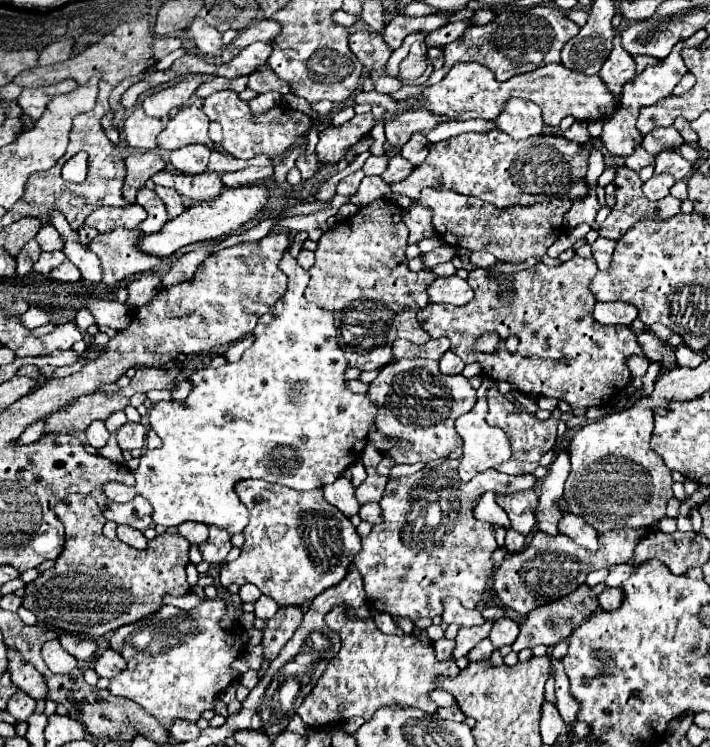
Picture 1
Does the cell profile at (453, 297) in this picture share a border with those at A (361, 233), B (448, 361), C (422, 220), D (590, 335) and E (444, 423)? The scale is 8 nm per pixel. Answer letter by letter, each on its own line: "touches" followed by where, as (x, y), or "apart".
A: touches (428, 288)
B: apart
C: apart
D: touches (457, 305)
E: apart

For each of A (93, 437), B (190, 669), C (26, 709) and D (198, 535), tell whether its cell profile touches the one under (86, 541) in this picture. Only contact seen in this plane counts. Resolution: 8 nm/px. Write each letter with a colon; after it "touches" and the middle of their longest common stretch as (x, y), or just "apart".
A: apart
B: touches (139, 619)
C: apart
D: touches (183, 537)

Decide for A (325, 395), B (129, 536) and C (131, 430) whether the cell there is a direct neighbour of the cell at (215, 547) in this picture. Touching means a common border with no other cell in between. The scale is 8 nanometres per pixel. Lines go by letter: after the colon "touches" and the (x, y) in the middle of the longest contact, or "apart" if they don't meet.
A: touches (221, 527)
B: apart
C: apart

